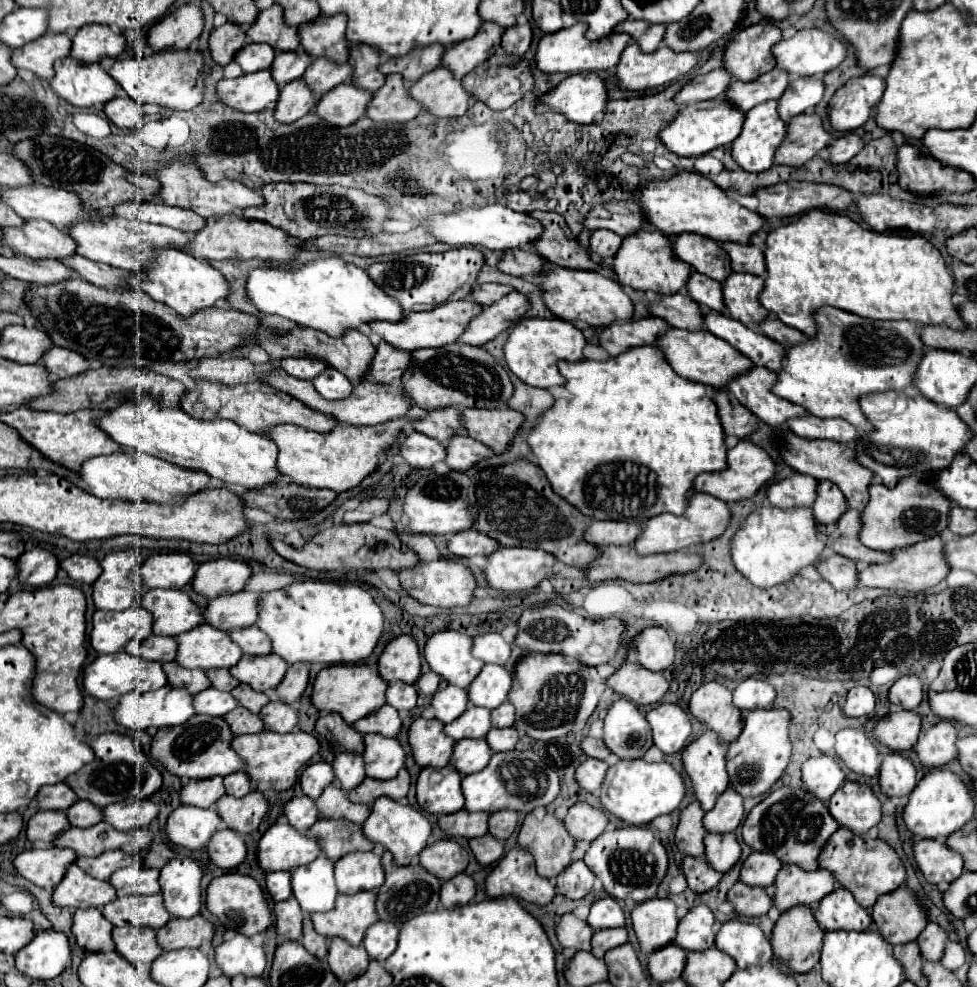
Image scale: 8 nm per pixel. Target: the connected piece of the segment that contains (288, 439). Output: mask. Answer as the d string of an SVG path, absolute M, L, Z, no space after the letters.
M397 419L387 421L375 427L345 427L337 425L329 433L309 431L299 425L277 425L271 431L267 429L265 435L277 445L279 457L277 457L277 471L297 485L305 487L325 487L333 489L335 493L353 489L361 483L363 477L367 477L377 465L379 455L397 439L399 431L405 427L405 423L411 423L409 419Z

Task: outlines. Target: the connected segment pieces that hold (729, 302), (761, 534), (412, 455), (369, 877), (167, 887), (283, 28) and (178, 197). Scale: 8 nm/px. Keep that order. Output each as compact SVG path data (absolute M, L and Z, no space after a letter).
M731 273L723 281L723 301L729 317L741 321L743 325L755 325L767 319L769 313L757 303L757 291L765 279L751 273Z
M765 503L743 519L739 531L729 543L729 549L733 565L737 571L741 571L741 575L745 575L757 587L773 587L795 577L801 567L815 565L815 561L821 559L825 543L817 539L811 509L779 509Z
M407 431L405 439L403 439L403 445L399 449L399 455L411 467L427 469L427 467L435 465L437 461L445 459L445 447L439 441L423 435L423 433Z
M347 853L335 863L335 879L339 893L357 893L357 891L373 891L383 885L385 871L381 865L381 857L375 853Z
M175 857L159 877L165 907L173 917L193 917L201 909L201 879L203 869L191 857Z
M273 3L269 9L261 11L255 23L247 29L247 39L251 43L267 43L277 53L279 51L295 51L301 43L297 27L285 23L283 7Z
M171 161L169 165L157 169L157 181L159 181L159 197L161 201L169 203L169 205L179 205L191 211L197 211L197 215L201 217L215 217L215 215L225 215L225 213L233 213L233 215L241 215L241 211L245 207L251 205L261 205L263 197L251 189L247 189L243 183L237 183L233 179L221 179L217 183L211 183L209 179L205 179L203 171L197 167L197 163L187 163L187 161Z

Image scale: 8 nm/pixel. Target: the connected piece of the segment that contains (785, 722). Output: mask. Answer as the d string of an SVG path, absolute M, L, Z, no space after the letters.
M769 707L755 709L745 715L743 733L729 745L729 781L743 797L761 795L771 789L771 785L783 775L791 759L791 739L789 739L791 713L787 709Z

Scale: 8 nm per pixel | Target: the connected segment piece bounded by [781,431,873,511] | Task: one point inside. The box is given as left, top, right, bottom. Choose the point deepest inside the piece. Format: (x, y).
(822, 459)

